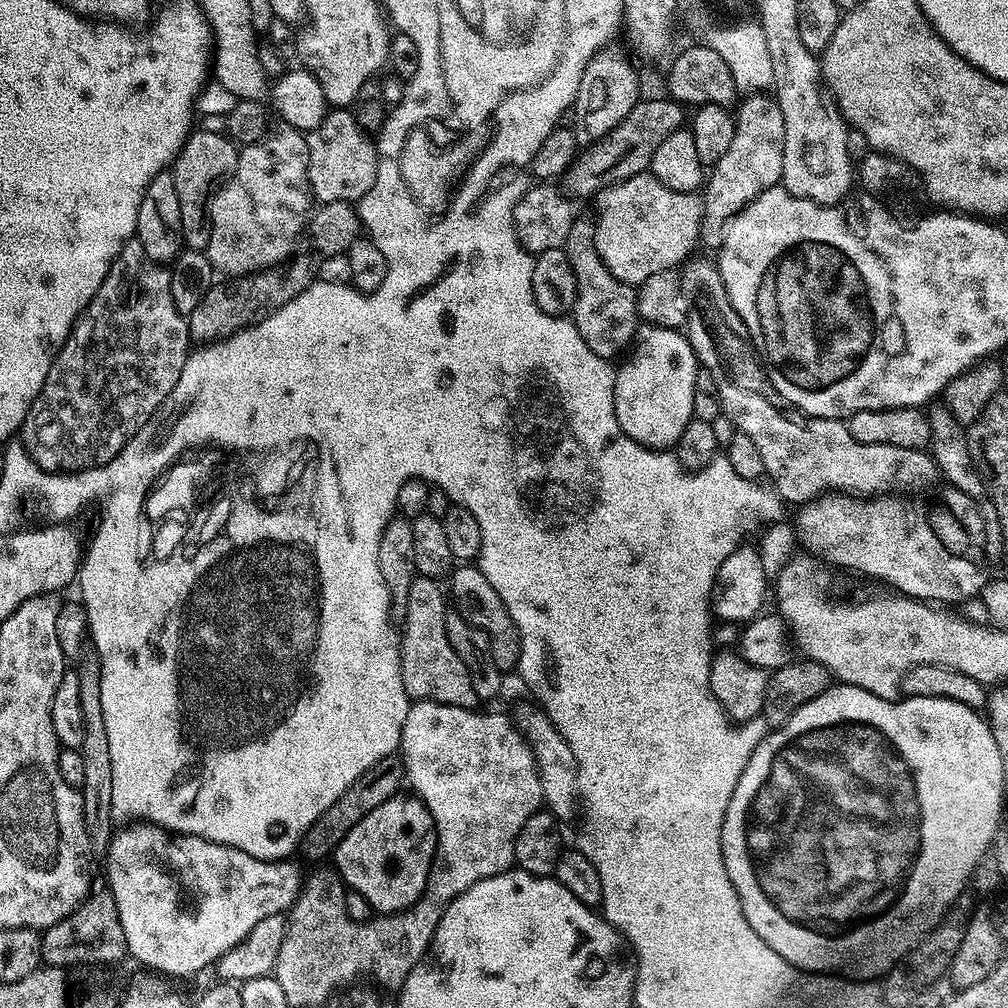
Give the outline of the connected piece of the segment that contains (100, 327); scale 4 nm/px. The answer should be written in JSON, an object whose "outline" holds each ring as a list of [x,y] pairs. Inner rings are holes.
{"outline":[[[129,242],[122,246],[119,258],[112,263],[102,286],[94,294],[94,298],[86,306],[86,310],[72,326],[72,332],[66,338],[64,345],[60,347],[60,352],[52,360],[50,374],[46,374],[46,382],[34,398],[30,410],[26,414],[24,423],[18,433],[24,448],[28,451],[28,456],[44,472],[53,474],[71,474],[74,472],[85,472],[91,468],[100,468],[103,464],[108,464],[116,456],[121,455],[128,444],[128,439],[159,410],[164,404],[164,399],[175,393],[176,383],[184,369],[184,363],[188,361],[190,355],[190,337],[188,334],[188,321],[174,306],[174,300],[168,287],[172,281],[171,271],[163,263],[156,263],[150,257],[145,256],[143,249],[136,242]]]}

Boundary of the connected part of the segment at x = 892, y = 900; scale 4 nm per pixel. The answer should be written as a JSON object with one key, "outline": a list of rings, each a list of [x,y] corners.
{"outline":[[[842,683],[829,686],[822,694],[818,694],[818,698],[814,698],[797,708],[791,716],[785,719],[784,723],[775,725],[771,731],[760,739],[758,746],[750,754],[750,758],[734,786],[734,792],[730,794],[730,802],[724,811],[722,834],[720,835],[722,858],[726,866],[726,874],[740,899],[742,914],[746,918],[746,922],[750,922],[750,930],[754,930],[754,934],[758,934],[758,938],[762,938],[762,942],[766,942],[766,946],[770,946],[770,950],[774,950],[774,954],[778,954],[778,958],[786,958],[786,962],[790,962],[805,974],[835,974],[837,977],[851,978],[857,982],[872,982],[877,979],[875,976],[881,975],[880,977],[883,977],[897,967],[907,957],[908,953],[947,916],[949,908],[961,899],[963,892],[960,891],[966,886],[969,887],[973,873],[980,866],[980,861],[988,850],[992,848],[996,840],[994,839],[996,831],[1000,828],[1000,811],[1004,808],[1004,780],[1006,780],[1006,773],[1002,770],[1002,754],[998,754],[998,746],[994,746],[994,734],[990,730],[987,719],[977,709],[962,706],[962,702],[954,702],[946,698],[904,696],[898,700],[883,700],[874,695],[873,692],[867,692],[858,686]]]}

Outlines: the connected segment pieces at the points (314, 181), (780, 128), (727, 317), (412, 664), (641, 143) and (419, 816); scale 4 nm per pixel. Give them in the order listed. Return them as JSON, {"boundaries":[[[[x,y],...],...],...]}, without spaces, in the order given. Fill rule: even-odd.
{"boundaries":[[[[328,110],[320,125],[307,133],[308,186],[321,205],[346,200],[358,202],[374,186],[380,158],[373,137],[348,110]]],[[[748,94],[739,101],[738,109],[735,113],[736,118],[736,129],[734,130],[734,138],[730,141],[730,150],[726,150],[726,154],[722,154],[722,158],[718,158],[718,162],[711,165],[710,171],[706,176],[706,183],[702,188],[702,199],[704,201],[704,213],[700,219],[700,239],[701,245],[705,244],[706,247],[712,248],[712,250],[718,250],[724,244],[724,229],[727,228],[728,224],[734,219],[743,208],[750,202],[754,202],[758,198],[758,194],[762,194],[766,190],[777,187],[780,184],[780,175],[782,174],[782,150],[784,149],[784,123],[782,122],[782,110],[777,106],[775,99],[768,94]]],[[[689,259],[683,265],[684,270],[679,277],[680,289],[688,300],[688,322],[686,335],[696,355],[697,365],[710,374],[716,387],[716,395],[720,397],[723,415],[731,418],[732,425],[738,432],[750,434],[754,438],[754,446],[762,450],[762,462],[767,479],[772,479],[771,487],[781,501],[798,506],[803,502],[815,499],[827,490],[845,490],[858,494],[876,494],[888,490],[892,483],[901,476],[904,480],[924,480],[931,472],[937,471],[927,451],[906,450],[902,446],[886,446],[885,444],[863,444],[850,434],[847,423],[842,420],[827,420],[817,416],[808,416],[798,408],[786,406],[786,401],[778,394],[778,390],[770,382],[765,365],[759,352],[752,345],[746,326],[734,310],[730,298],[726,294],[726,286],[722,282],[722,274],[715,263],[708,260]]],[[[417,575],[410,586],[406,614],[402,618],[404,637],[401,635],[398,640],[402,686],[413,701],[432,700],[475,709],[481,701],[478,694],[474,694],[474,686],[470,682],[470,674],[466,674],[466,666],[462,666],[462,658],[454,654],[454,646],[450,646],[450,638],[446,638],[446,592],[436,584],[439,583],[433,577]]],[[[671,98],[664,100],[641,99],[630,114],[601,139],[591,141],[577,153],[571,167],[564,173],[560,188],[571,200],[593,197],[609,184],[625,180],[631,175],[641,175],[650,165],[659,143],[680,128],[686,120],[685,109]]],[[[394,795],[370,810],[370,814],[342,838],[334,853],[334,868],[339,879],[351,891],[362,894],[376,914],[403,912],[428,886],[428,871],[436,852],[431,812],[415,795],[404,795]]]]}

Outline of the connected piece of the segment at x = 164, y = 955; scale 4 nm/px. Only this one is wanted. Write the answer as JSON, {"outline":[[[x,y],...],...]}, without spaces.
{"outline":[[[128,822],[124,829],[117,831],[109,842],[106,855],[108,855],[108,880],[106,887],[112,892],[114,906],[118,906],[118,919],[122,922],[122,934],[126,934],[126,946],[128,947],[128,956],[136,959],[138,963],[145,964],[148,968],[154,968],[158,972],[165,972],[168,976],[192,976],[195,972],[200,972],[203,968],[211,969],[219,958],[230,946],[236,946],[270,914],[284,914],[291,908],[296,895],[300,892],[302,883],[302,872],[294,865],[288,864],[287,859],[282,860],[259,860],[234,846],[226,846],[218,842],[210,842],[201,836],[181,836],[173,834],[167,828],[161,828],[160,825],[151,822]]]}

